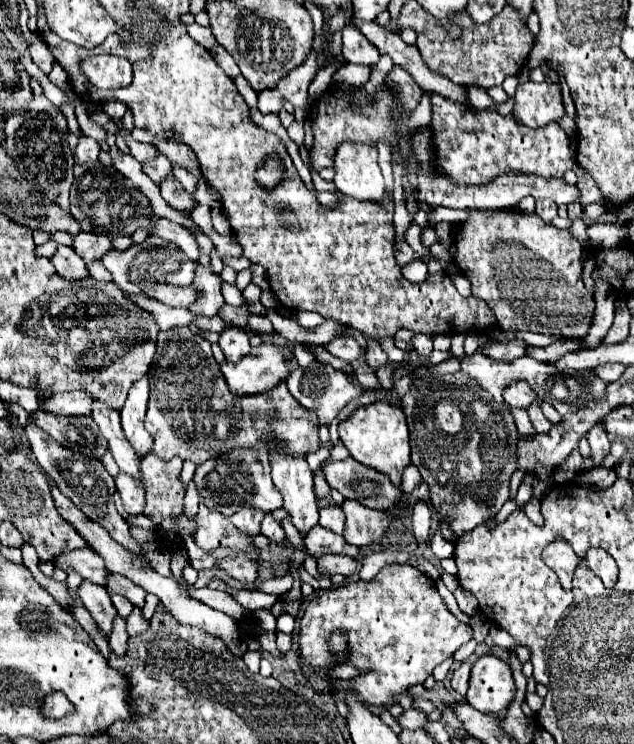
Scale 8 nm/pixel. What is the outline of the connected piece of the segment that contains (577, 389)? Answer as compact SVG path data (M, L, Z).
M476 351L474 355L462 355L460 357L460 373L468 375L472 381L476 381L494 401L502 401L502 389L508 383L526 381L562 417L578 411L586 401L594 401L594 399L602 397L602 393L606 391L606 385L608 385L600 377L594 377L594 369L558 371L558 369L554 369L554 365L540 363L540 361L532 359L532 357L522 357L522 359L514 359L514 361L494 361L494 359L490 359L488 355L484 355L480 351Z

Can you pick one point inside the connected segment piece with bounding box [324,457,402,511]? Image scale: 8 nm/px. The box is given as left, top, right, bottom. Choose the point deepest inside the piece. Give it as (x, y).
(375, 490)

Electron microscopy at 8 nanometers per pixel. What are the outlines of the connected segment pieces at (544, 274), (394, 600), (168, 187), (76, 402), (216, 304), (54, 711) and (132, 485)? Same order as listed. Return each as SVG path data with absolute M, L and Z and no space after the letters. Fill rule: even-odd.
M476 209L476 211L468 211L468 219L460 225L456 225L456 255L454 255L454 263L460 271L464 271L464 275L470 279L472 283L472 293L480 299L484 299L490 309L494 311L498 325L504 331L522 331L528 329L532 333L544 333L544 335L554 335L554 337L568 337L568 339L580 339L588 333L592 317L594 317L594 297L586 291L584 283L582 283L582 265L580 265L580 255L582 255L582 245L566 231L566 229L558 229L550 223L544 223L536 213L524 213L524 211L508 211L508 209Z
M390 563L390 565L384 565L380 569L380 573L370 581L358 579L358 581L346 583L342 587L320 589L316 593L316 597L312 601L308 601L306 609L300 615L298 659L316 693L336 695L338 691L342 691L342 685L346 685L346 689L354 689L354 693L358 693L358 699L364 701L364 705L386 709L390 703L396 701L398 695L408 691L408 687L412 687L416 683L424 683L424 679L432 675L432 671L438 663L442 663L444 659L454 655L454 651L470 639L472 639L470 625L458 621L448 611L446 603L442 601L442 597L436 591L436 583L428 575L420 573L416 567L412 567L408 563L404 563L404 565ZM334 629L342 629L342 633L346 633L346 643L350 645L350 657L354 657L354 661L350 661L350 665L360 671L356 677L352 677L348 681L328 675L328 669L336 667L334 657L330 657L330 647L326 645L326 641L330 641L330 633L334 633Z
M164 179L160 183L160 191L162 197L166 199L166 203L178 211L182 209L192 209L192 199L190 195L184 191L184 187L176 181L176 179Z
M70 391L70 393L54 393L46 405L44 411L50 411L54 415L90 415L92 403L96 399L90 397L90 393L82 391Z
M196 263L196 273L194 273L192 285L198 291L198 299L188 309L194 315L206 315L206 317L216 315L218 309L222 307L222 277L218 273L214 273L210 267Z
M52 691L44 697L40 705L40 713L44 717L58 719L58 717L66 717L66 713L74 713L74 705L70 705L68 697L62 691Z
M120 473L116 477L116 487L120 491L126 513L130 513L130 515L142 513L142 509L146 507L146 497L144 497L144 489L138 485L138 481L128 477L126 473Z

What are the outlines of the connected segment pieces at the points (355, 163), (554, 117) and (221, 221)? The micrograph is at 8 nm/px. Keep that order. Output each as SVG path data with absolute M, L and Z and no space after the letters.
M342 143L334 159L334 183L340 193L360 201L380 201L384 177L378 165L378 151L362 143Z
M524 83L514 95L514 115L528 127L542 127L550 121L558 121L564 115L562 91L556 83Z
M222 209L212 211L212 225L214 225L214 229L216 229L220 235L230 235L230 233L232 233L230 223L226 221L226 215L222 213Z

